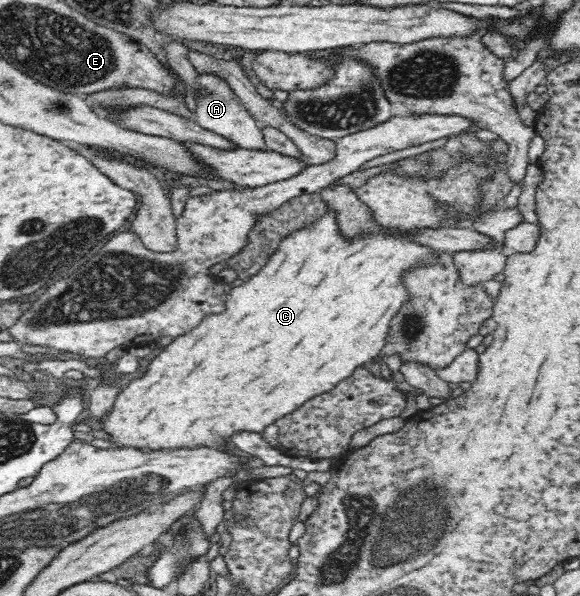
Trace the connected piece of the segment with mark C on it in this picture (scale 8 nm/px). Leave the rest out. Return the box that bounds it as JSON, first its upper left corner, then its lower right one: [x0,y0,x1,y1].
[100,157,497,453]

